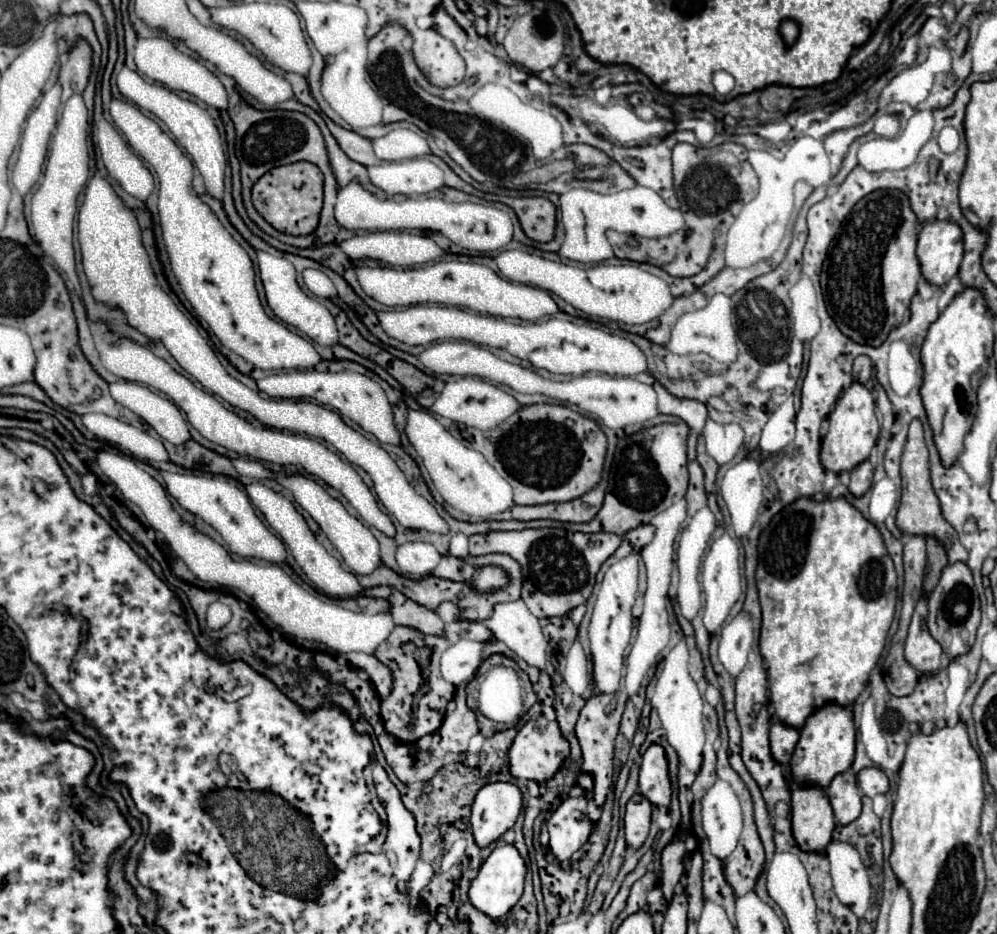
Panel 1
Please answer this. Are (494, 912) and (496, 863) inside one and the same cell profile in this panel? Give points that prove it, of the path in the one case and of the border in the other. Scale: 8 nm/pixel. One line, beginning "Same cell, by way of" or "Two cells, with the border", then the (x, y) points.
Same cell, by way of (497, 888)

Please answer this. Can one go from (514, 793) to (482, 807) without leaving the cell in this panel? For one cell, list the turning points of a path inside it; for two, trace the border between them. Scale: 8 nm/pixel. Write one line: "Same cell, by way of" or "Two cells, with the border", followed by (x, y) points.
Same cell, by way of (497, 802)

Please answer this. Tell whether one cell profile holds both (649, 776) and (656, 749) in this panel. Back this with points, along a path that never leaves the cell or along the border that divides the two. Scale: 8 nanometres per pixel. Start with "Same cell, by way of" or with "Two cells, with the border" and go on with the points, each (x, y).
Same cell, by way of (647, 768)

